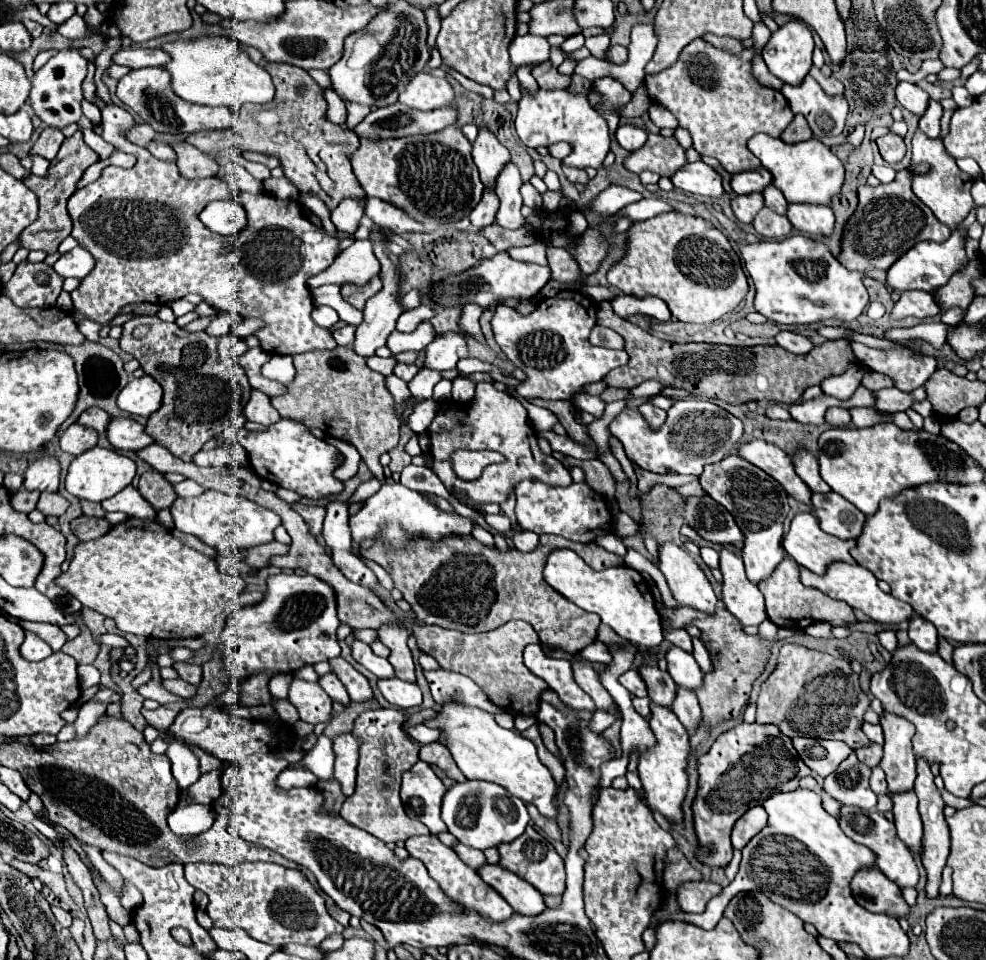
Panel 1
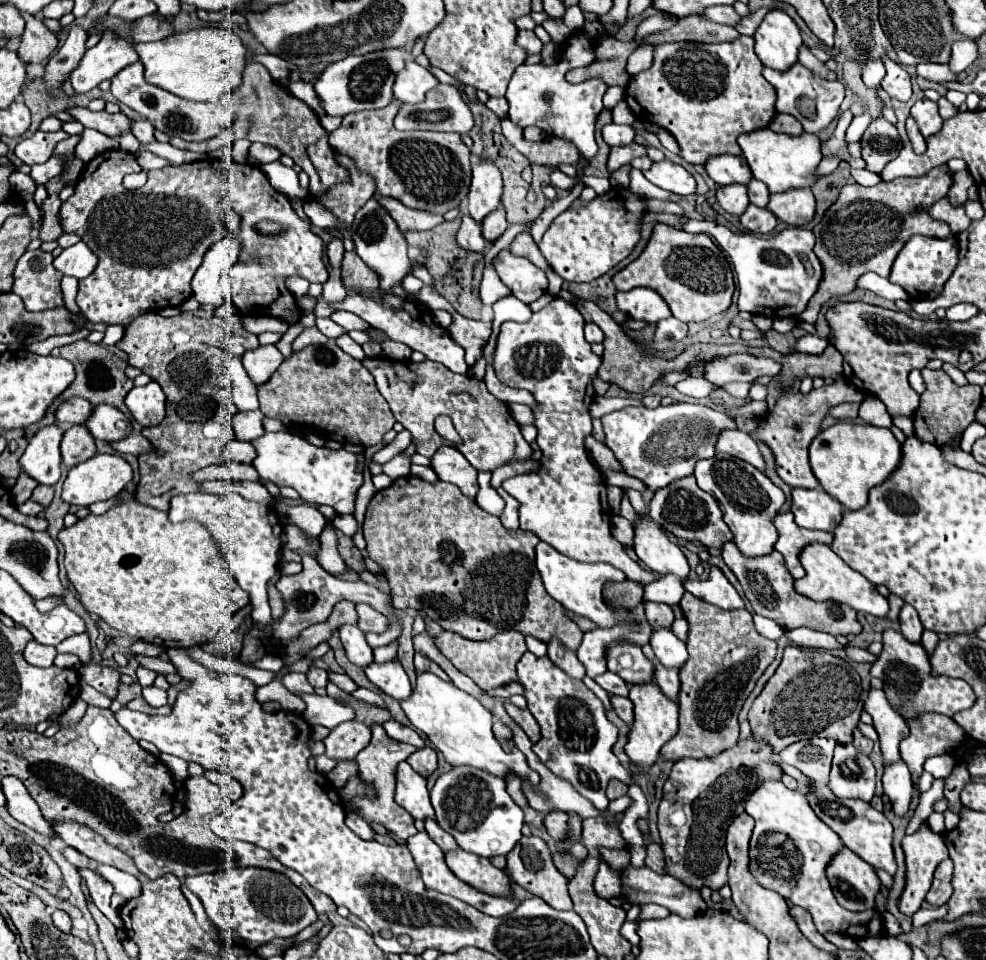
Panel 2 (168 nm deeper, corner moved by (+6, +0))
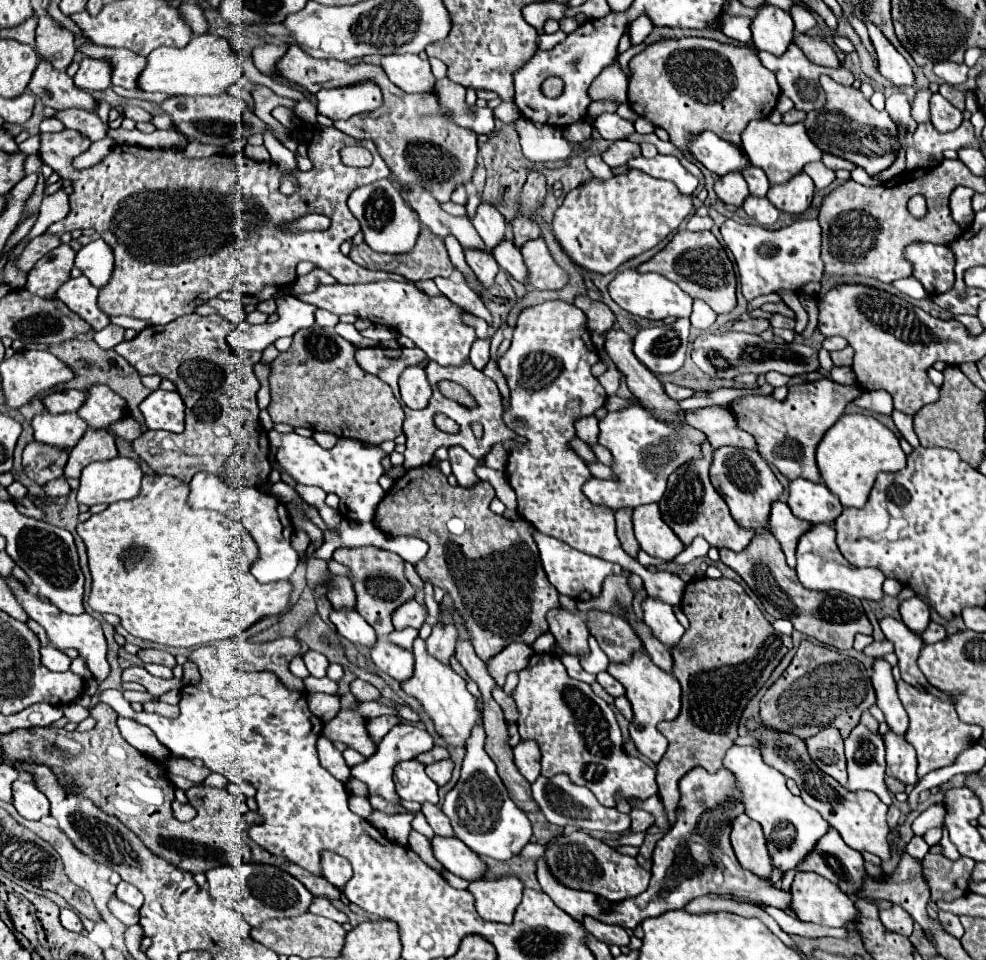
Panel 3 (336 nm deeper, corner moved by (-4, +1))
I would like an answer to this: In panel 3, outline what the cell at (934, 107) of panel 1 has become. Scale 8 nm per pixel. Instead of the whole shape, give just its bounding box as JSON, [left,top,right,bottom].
[930,94,964,132]

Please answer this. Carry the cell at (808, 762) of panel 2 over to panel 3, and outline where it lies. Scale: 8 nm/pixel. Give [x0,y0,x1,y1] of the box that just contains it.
[806,728,848,786]

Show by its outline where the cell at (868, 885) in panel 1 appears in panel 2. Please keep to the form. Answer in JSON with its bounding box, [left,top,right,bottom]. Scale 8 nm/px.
[828,849,880,911]

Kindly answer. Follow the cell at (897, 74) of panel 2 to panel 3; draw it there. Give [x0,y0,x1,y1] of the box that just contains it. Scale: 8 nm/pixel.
[860,18,914,86]

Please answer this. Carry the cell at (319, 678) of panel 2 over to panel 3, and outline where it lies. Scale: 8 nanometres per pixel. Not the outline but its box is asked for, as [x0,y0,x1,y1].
[302,650,328,678]

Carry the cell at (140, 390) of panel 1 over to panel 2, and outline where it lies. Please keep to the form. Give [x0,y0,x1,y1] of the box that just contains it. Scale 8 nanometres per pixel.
[124,381,166,427]

